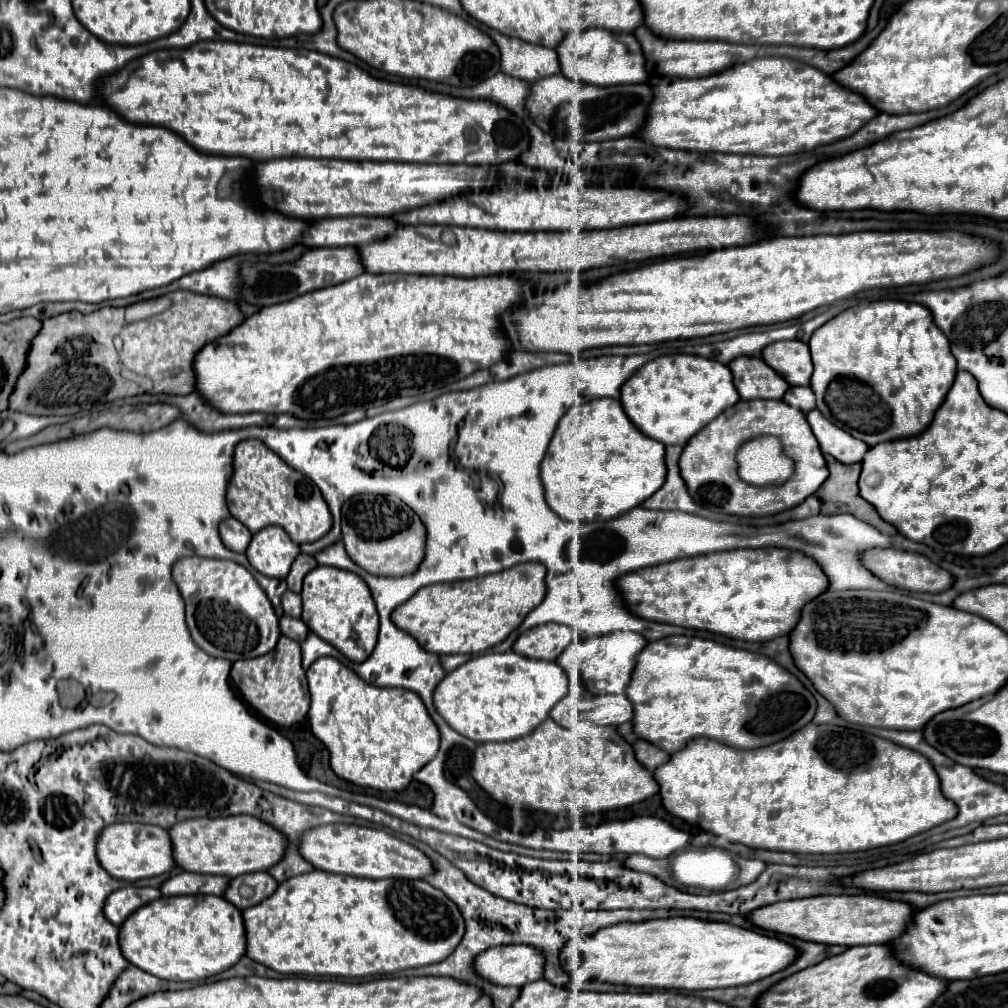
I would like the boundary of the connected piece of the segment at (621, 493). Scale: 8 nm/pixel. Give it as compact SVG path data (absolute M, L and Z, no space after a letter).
M593 399L583 401L581 405L571 407L559 421L555 435L549 443L549 449L541 461L541 483L545 489L545 501L559 517L567 521L595 521L595 515L599 519L615 519L633 507L641 505L645 499L649 499L657 487L665 481L665 445L657 443L655 439L649 439L643 435L625 415L621 403L617 399Z

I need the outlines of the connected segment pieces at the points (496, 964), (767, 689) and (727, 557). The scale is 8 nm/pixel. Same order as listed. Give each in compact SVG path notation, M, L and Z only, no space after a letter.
M501 945L477 955L473 971L503 987L523 987L543 977L543 955L529 945Z
M665 637L647 643L645 651L637 657L637 667L633 669L625 695L633 703L633 731L667 753L677 753L695 737L715 739L735 749L765 747L811 723L817 707L813 695L799 683L799 679L769 657L745 649L733 649L703 637Z
M775 547L695 555L637 569L617 579L625 607L641 619L743 641L789 635L799 621L801 607L825 589L827 577L813 559L799 551Z

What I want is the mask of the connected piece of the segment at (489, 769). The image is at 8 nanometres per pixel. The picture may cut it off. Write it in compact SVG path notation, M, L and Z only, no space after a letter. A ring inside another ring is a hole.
M569 711L569 725L557 725L551 717L545 719L537 729L529 735L515 741L485 741L477 745L473 751L473 779L495 799L499 801L515 801L527 809L545 811L549 803L553 803L553 815L559 813L597 813L609 809L621 809L633 803L639 803L659 791L657 781L641 763L637 763L633 749L627 741L623 741L613 727L601 727L596 724L582 722L580 714L583 711Z

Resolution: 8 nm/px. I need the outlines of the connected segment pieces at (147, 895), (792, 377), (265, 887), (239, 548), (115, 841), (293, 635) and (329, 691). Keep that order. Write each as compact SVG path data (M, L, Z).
M129 885L129 887L121 887L109 895L105 899L103 911L105 911L105 917L113 925L121 925L135 909L139 909L141 905L147 905L159 897L161 897L159 889Z
M777 341L765 347L765 363L777 371L789 385L809 385L813 363L809 345L801 341Z
M261 871L261 873L247 873L241 877L235 877L229 881L229 887L225 889L223 897L233 903L237 909L247 909L253 907L257 903L261 903L263 899L271 897L277 889L277 881Z
M227 517L221 521L219 535L221 535L223 545L237 553L245 553L249 541L251 541L251 533L235 517Z
M113 823L105 827L97 837L97 861L111 877L123 881L139 881L175 869L169 833L157 825L141 823Z
M283 615L279 619L279 627L281 627L281 633L289 639L295 639L295 641L305 641L309 629L307 625L301 621L301 619L295 619L295 617L289 617L289 615Z
M321 657L307 669L309 685L309 725L313 735L329 749L331 769L337 777L361 787L373 787L379 791L405 789L413 773L427 765L439 749L439 729L429 717L421 697L405 689L381 689L365 683L355 671L339 663L335 657Z

